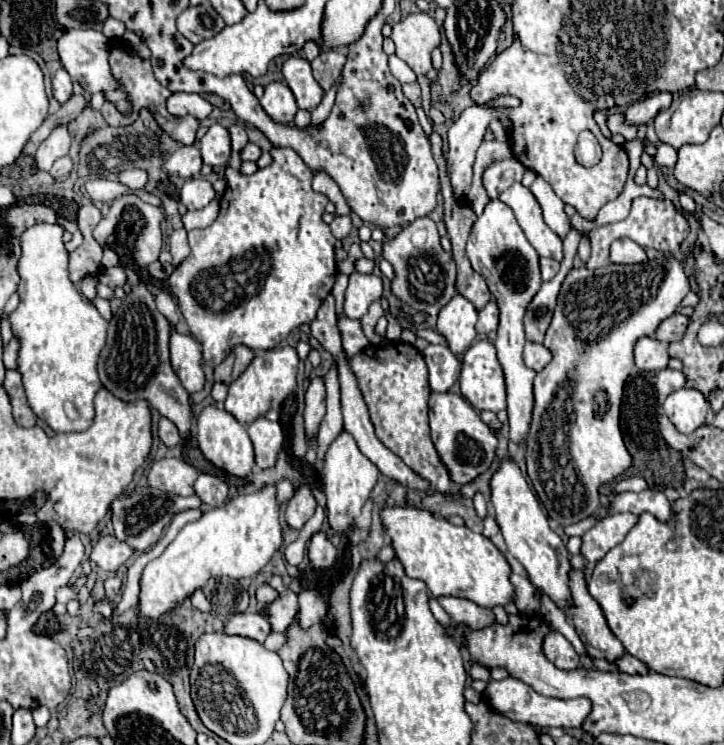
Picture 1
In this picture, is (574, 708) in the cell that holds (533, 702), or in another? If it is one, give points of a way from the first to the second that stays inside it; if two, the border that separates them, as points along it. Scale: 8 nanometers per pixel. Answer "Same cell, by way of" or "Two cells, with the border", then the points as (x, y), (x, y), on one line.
Same cell, by way of (552, 709)

